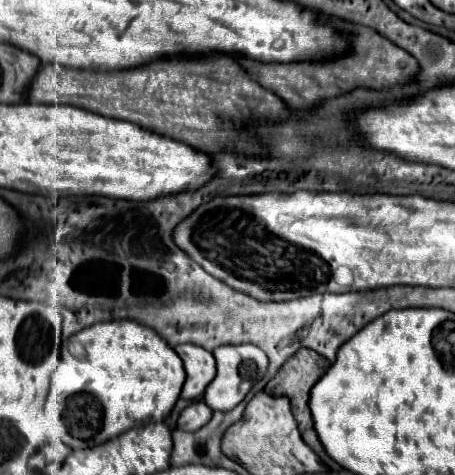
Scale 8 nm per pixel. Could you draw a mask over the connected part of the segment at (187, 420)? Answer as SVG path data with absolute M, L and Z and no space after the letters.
M192 402L190 406L186 406L182 410L182 414L178 418L178 428L196 432L210 420L210 416L212 416L212 410L204 402Z

